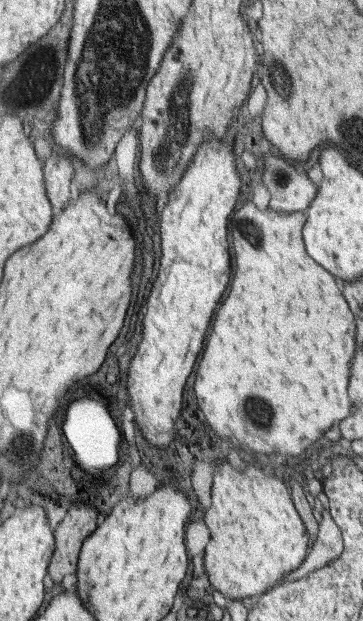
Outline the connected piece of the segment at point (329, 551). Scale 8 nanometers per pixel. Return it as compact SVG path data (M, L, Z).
M324 509L322 522L319 524L318 536L313 547L303 560L299 568L285 574L275 585L296 581L306 577L309 573L320 569L335 560L343 552L344 542L342 532L337 523L330 516L329 510Z

